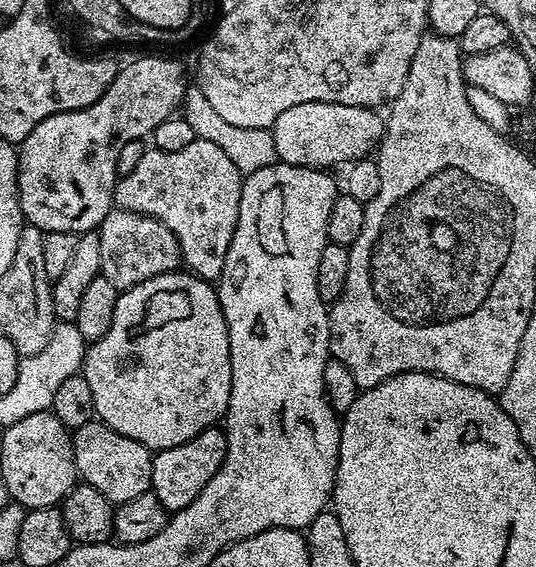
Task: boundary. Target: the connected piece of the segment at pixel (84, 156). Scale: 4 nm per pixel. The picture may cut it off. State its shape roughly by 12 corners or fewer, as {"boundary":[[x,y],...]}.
{"boundary":[[140,56],[90,106],[18,145],[41,232],[99,229],[118,150],[183,105],[184,68]]}

